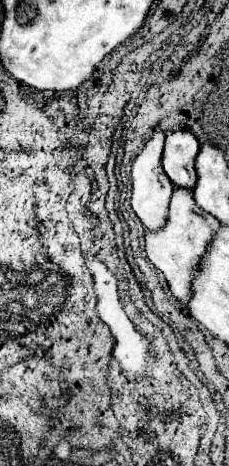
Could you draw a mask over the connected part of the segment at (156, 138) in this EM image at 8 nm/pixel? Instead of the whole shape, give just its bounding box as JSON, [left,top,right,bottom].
[131,130,173,230]

